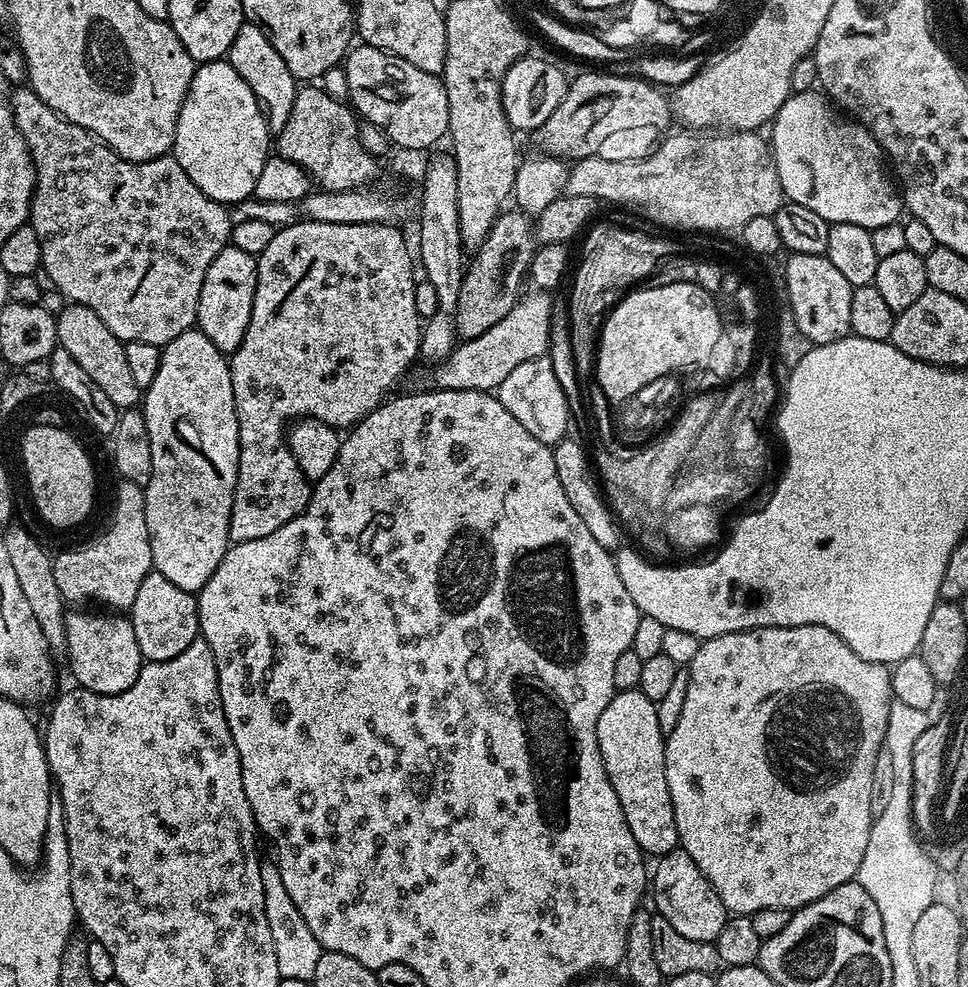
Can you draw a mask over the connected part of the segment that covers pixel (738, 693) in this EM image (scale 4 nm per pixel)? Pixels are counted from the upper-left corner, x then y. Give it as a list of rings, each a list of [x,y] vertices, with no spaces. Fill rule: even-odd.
[[[799,624],[746,628],[742,632],[724,632],[721,636],[707,637],[686,671],[688,685],[682,715],[678,717],[678,726],[674,726],[664,742],[666,786],[670,786],[674,822],[680,835],[679,847],[694,858],[698,870],[702,870],[710,886],[714,886],[722,898],[724,907],[732,914],[751,914],[767,908],[795,910],[849,883],[859,873],[862,854],[866,854],[866,842],[870,842],[874,819],[870,810],[870,782],[874,778],[875,760],[886,744],[888,715],[894,703],[889,669],[858,658],[848,643],[826,626]]]

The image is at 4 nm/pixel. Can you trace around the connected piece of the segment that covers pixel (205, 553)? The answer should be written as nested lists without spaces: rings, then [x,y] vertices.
[[[189,330],[178,334],[178,338],[174,338],[170,343],[163,345],[160,354],[160,365],[158,366],[158,374],[154,376],[154,382],[146,389],[142,396],[142,411],[146,418],[146,428],[150,434],[150,454],[152,455],[152,473],[147,484],[143,485],[144,501],[146,502],[146,526],[150,530],[150,542],[152,543],[152,563],[155,571],[161,572],[166,578],[170,578],[170,582],[174,582],[174,586],[178,586],[182,590],[196,594],[200,589],[206,586],[206,582],[214,574],[214,570],[218,570],[218,566],[222,562],[222,558],[228,553],[230,541],[228,531],[230,530],[230,514],[232,513],[232,499],[234,498],[234,490],[236,489],[236,479],[238,478],[238,454],[240,453],[240,439],[238,438],[238,414],[234,406],[234,386],[232,385],[232,369],[230,360],[225,353],[218,350],[218,346],[214,346],[214,342],[210,342],[210,338],[206,338],[206,334],[199,330]]]

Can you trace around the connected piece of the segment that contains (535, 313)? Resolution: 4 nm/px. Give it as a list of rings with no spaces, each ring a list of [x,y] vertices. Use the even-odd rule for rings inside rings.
[[[532,290],[529,296],[520,296],[516,305],[502,318],[502,322],[494,322],[486,334],[476,340],[465,340],[453,351],[451,357],[439,365],[436,372],[435,387],[440,390],[453,392],[488,392],[499,389],[500,383],[511,374],[515,368],[522,366],[522,362],[530,362],[538,356],[545,355],[548,350],[548,335],[550,326],[554,322],[552,315],[553,293],[548,290]]]

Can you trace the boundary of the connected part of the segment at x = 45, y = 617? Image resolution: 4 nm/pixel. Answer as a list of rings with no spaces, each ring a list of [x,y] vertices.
[[[16,522],[9,523],[3,529],[2,539],[6,542],[6,554],[10,554],[10,566],[14,566],[14,574],[18,574],[18,586],[22,586],[22,594],[26,594],[30,610],[34,610],[34,616],[42,626],[49,649],[56,654],[63,653],[68,647],[64,625],[66,601],[58,590],[58,582],[54,582],[53,557],[50,552],[48,556],[47,550],[26,529],[19,528]]]

